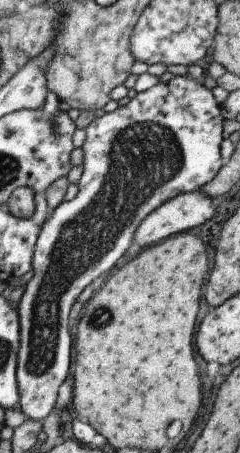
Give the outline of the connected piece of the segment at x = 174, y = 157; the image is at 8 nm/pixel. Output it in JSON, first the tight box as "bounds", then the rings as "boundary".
{"bounds":[16,76,223,421],"boundary":[[[176,76],[167,82],[158,82],[155,86],[147,90],[136,93],[129,102],[123,106],[118,106],[112,112],[104,113],[102,116],[95,117],[88,126],[85,127],[85,140],[82,148],[82,173],[77,184],[77,193],[71,200],[62,201],[58,204],[49,216],[40,226],[33,254],[30,260],[30,268],[33,270],[33,276],[25,283],[21,297],[16,306],[18,316],[18,327],[20,335],[18,336],[18,347],[16,354],[16,385],[18,392],[18,408],[23,412],[25,418],[34,421],[42,421],[47,414],[53,409],[57,388],[65,377],[69,374],[69,360],[71,360],[72,341],[67,331],[67,315],[69,309],[73,306],[73,302],[87,284],[93,282],[95,278],[103,275],[111,269],[111,266],[123,256],[125,250],[128,249],[133,242],[134,232],[137,230],[139,223],[154,208],[157,208],[165,201],[172,199],[181,193],[191,192],[201,189],[205,183],[208,183],[217,174],[219,167],[222,165],[220,159],[221,128],[223,128],[223,119],[220,115],[220,106],[215,102],[211,95],[211,90],[204,87],[199,80],[192,80],[186,76]]]}

